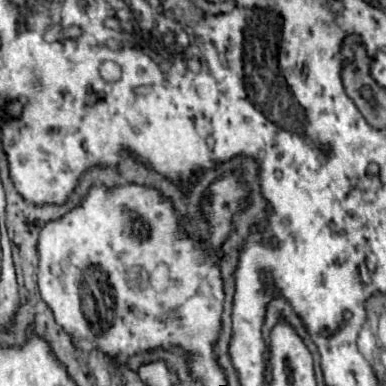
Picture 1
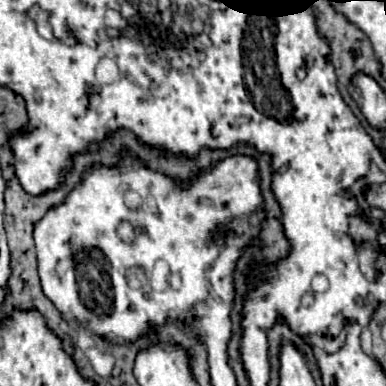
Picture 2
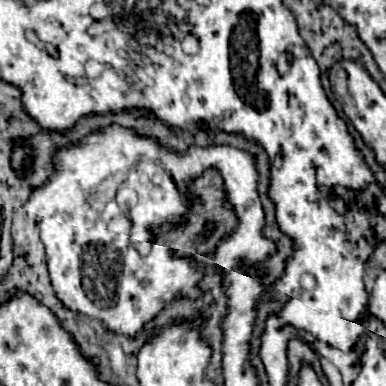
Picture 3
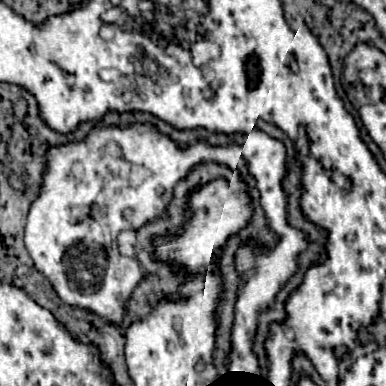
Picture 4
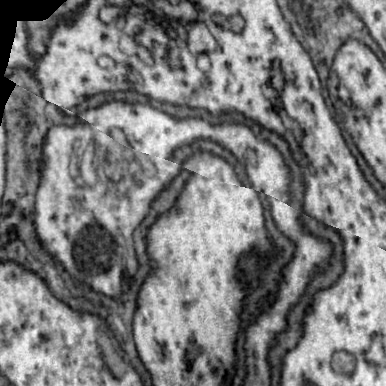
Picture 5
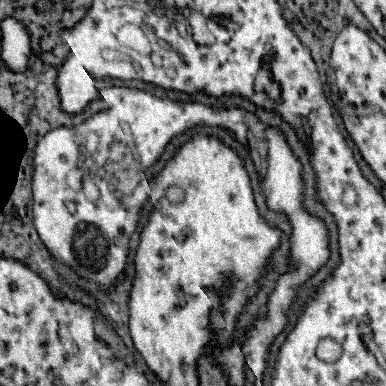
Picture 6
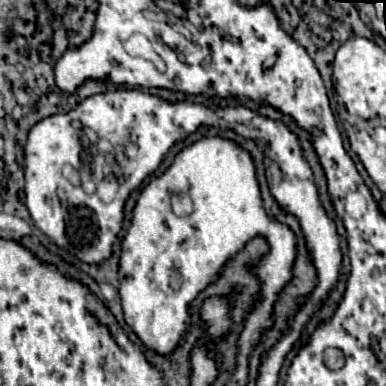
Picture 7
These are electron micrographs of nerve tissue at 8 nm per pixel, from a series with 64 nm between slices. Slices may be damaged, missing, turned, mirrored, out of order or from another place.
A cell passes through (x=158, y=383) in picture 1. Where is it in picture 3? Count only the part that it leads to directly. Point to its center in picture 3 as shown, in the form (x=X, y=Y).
(x=173, y=365)

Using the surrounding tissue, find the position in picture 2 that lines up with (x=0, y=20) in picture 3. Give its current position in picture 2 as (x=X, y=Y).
(x=10, y=19)

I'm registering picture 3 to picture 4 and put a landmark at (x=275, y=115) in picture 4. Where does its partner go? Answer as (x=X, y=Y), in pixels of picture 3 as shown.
(x=256, y=123)

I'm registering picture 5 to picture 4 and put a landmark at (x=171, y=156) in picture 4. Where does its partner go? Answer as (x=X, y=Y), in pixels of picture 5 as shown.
(x=167, y=144)

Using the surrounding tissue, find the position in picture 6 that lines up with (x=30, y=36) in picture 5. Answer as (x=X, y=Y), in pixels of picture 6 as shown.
(x=43, y=48)

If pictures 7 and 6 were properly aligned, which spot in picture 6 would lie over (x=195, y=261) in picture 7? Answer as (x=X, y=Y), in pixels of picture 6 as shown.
(x=189, y=252)

